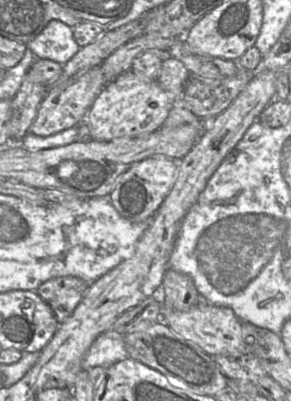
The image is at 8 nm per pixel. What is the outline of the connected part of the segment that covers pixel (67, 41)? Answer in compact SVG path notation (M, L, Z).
M51 20L38 35L26 45L37 59L48 59L61 65L68 62L80 49L80 46L73 37L73 28L59 20Z

